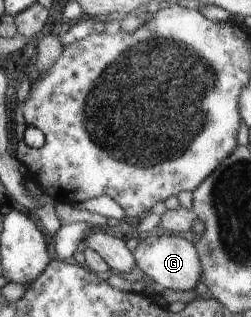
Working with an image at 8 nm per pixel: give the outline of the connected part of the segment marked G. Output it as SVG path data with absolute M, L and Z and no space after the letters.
M153 230L142 239L134 250L137 267L161 287L179 291L195 291L196 285L202 283L202 261L196 242L184 239L177 234Z

